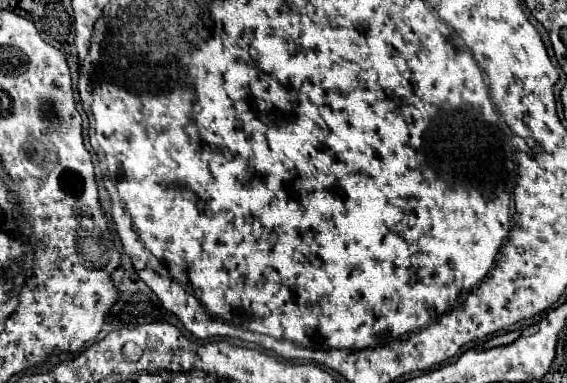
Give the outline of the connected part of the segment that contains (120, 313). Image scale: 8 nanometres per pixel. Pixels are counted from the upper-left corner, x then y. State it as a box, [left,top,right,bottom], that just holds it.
[108,255,172,329]

